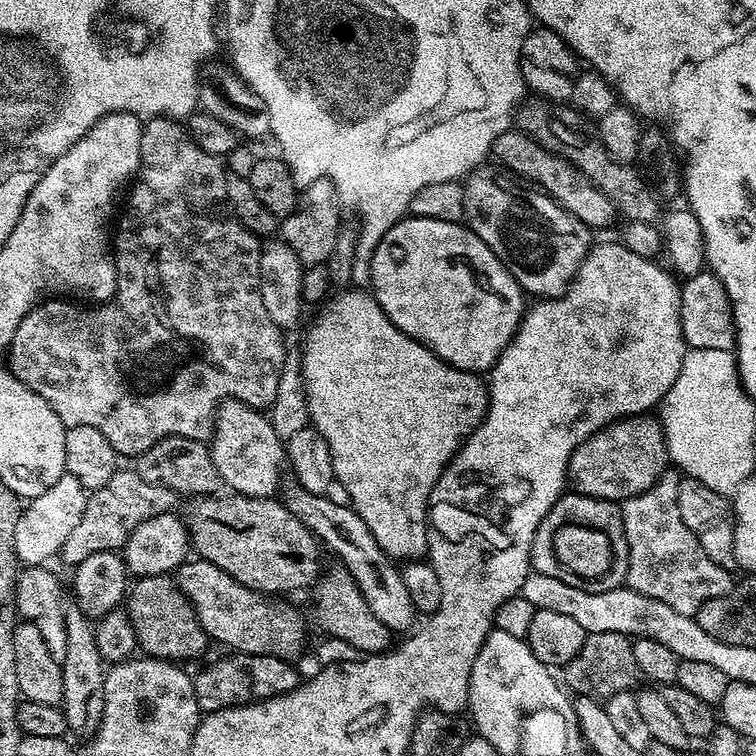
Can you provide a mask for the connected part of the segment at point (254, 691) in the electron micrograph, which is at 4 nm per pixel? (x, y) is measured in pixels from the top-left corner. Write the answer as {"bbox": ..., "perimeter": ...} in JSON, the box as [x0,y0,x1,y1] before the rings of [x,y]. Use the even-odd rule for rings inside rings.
{"bbox":[192,652,302,714],"perimeter":[[[245,652],[224,655],[228,656],[214,661],[209,668],[202,669],[200,673],[195,673],[192,685],[194,698],[201,713],[207,714],[237,708],[239,704],[254,704],[258,700],[268,700],[271,696],[292,692],[302,682],[302,676],[296,673],[297,665],[291,660]]]}

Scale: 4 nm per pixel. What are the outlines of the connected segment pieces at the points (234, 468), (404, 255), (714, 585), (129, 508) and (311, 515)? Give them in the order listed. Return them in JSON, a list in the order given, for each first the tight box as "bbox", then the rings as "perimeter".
[{"bbox":[210,400,286,500],"perimeter":[[[223,400],[216,409],[210,451],[224,488],[235,495],[266,500],[281,491],[280,475],[286,472],[286,444],[274,432],[263,411],[250,408],[241,400]]]},{"bbox":[370,215,526,374],"perimeter":[[[409,215],[407,218],[398,221],[393,228],[389,228],[387,232],[381,235],[378,246],[372,252],[372,263],[370,264],[371,284],[371,295],[375,296],[378,306],[382,306],[386,318],[390,318],[390,322],[394,322],[394,326],[398,326],[398,330],[402,330],[402,334],[414,338],[422,346],[426,346],[431,350],[439,360],[445,360],[450,366],[461,368],[464,372],[484,374],[493,368],[498,362],[498,358],[506,350],[506,346],[516,337],[516,332],[520,329],[522,321],[524,321],[526,311],[526,303],[524,304],[526,293],[524,289],[508,273],[507,264],[500,257],[494,255],[490,250],[490,246],[486,246],[486,242],[482,242],[482,238],[474,235],[472,229],[463,223],[451,224],[434,218],[422,218],[414,215]]]},{"bbox":[620,471,734,617],"perimeter":[[[665,471],[650,490],[623,501],[620,512],[629,548],[626,584],[650,599],[666,603],[680,614],[695,617],[702,602],[725,596],[730,591],[734,576],[706,554],[699,535],[682,522],[678,508],[680,481],[675,471]]]},{"bbox":[59,470,178,566],"perimeter":[[[118,470],[97,492],[91,493],[86,502],[86,510],[82,510],[82,518],[70,538],[66,538],[64,545],[60,547],[59,559],[64,559],[69,566],[75,566],[86,562],[90,554],[99,552],[115,552],[123,549],[124,544],[146,522],[146,518],[154,518],[163,512],[171,512],[177,506],[178,493],[166,486],[158,486],[146,482],[135,470]]]},{"bbox":[282,482,417,634],"perimeter":[[[295,482],[289,484],[289,488],[287,485],[282,492],[286,510],[290,510],[290,514],[294,514],[294,518],[298,518],[302,526],[306,526],[306,530],[314,533],[327,551],[329,548],[340,559],[337,561],[354,578],[354,582],[362,590],[362,596],[366,598],[366,604],[388,631],[393,634],[404,631],[407,633],[413,627],[412,619],[417,619],[416,607],[414,602],[410,602],[406,582],[402,582],[400,577],[400,568],[378,546],[374,534],[370,534],[370,526],[366,526],[366,522],[362,522],[359,514],[347,503],[331,501],[325,495],[310,494],[310,490]]]}]

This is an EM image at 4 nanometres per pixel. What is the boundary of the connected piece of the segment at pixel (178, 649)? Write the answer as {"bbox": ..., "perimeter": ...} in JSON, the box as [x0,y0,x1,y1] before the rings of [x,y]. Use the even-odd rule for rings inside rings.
{"bbox":[126,575,210,662],"perimeter":[[[171,575],[141,576],[133,579],[126,593],[126,615],[136,635],[139,651],[145,657],[185,662],[184,660],[192,660],[195,656],[202,655],[210,647],[208,635],[202,630],[196,617],[196,611],[192,608],[192,603],[184,597],[182,590],[176,585],[175,579]]]}

